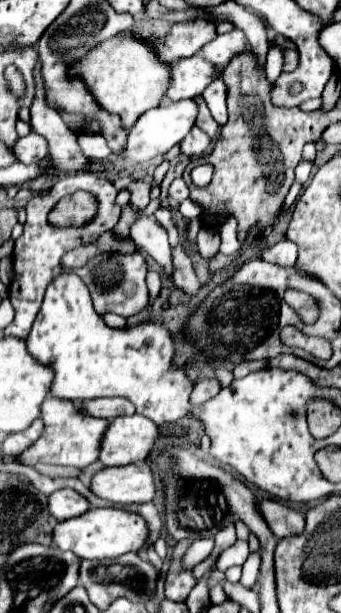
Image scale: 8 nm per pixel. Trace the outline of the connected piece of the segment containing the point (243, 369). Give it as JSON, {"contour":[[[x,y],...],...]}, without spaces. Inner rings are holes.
{"contour":[[[242,361],[238,363],[238,371],[233,371],[234,379],[240,379],[247,376],[249,373],[262,370],[269,366],[267,361]]]}

